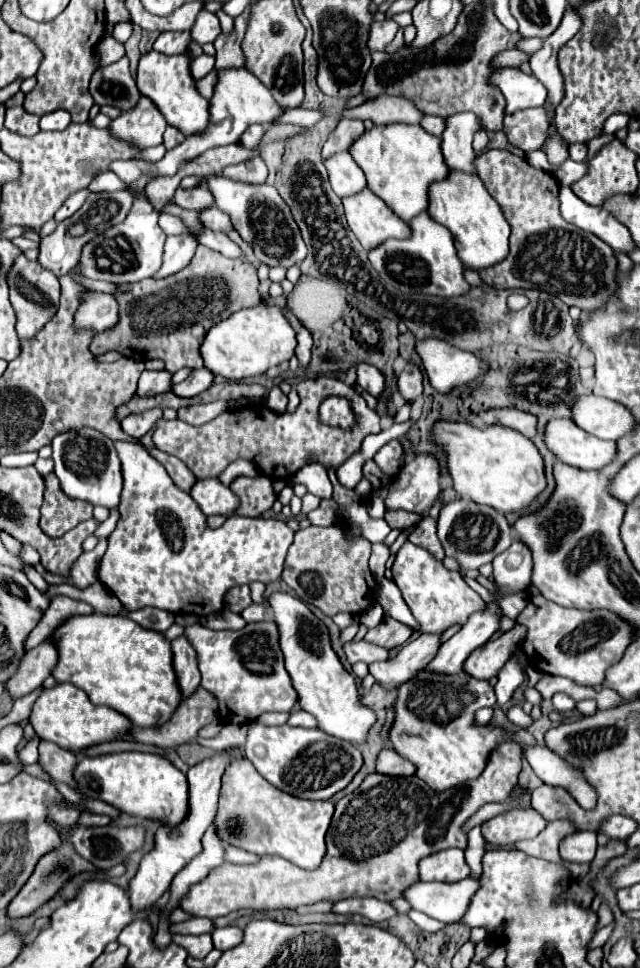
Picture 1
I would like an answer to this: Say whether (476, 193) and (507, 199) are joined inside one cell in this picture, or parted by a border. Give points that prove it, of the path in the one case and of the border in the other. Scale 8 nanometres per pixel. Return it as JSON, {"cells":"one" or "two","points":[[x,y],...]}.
{"cells":"two","points":[[475,172],[484,182],[490,195],[502,208],[502,213],[511,229],[508,256],[503,261],[497,262],[496,265],[478,271]]}

